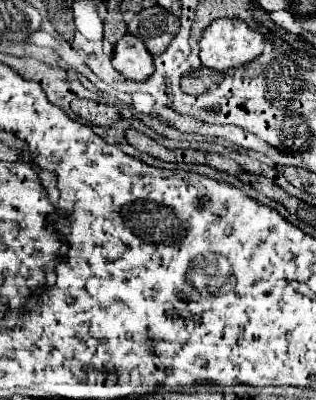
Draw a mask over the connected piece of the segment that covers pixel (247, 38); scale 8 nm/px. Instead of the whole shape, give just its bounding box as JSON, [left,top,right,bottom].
[200,19,264,71]

